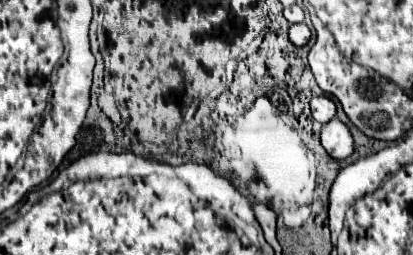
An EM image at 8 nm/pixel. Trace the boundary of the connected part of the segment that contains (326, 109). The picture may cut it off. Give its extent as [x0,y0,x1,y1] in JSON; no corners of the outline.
[310,97,336,125]

